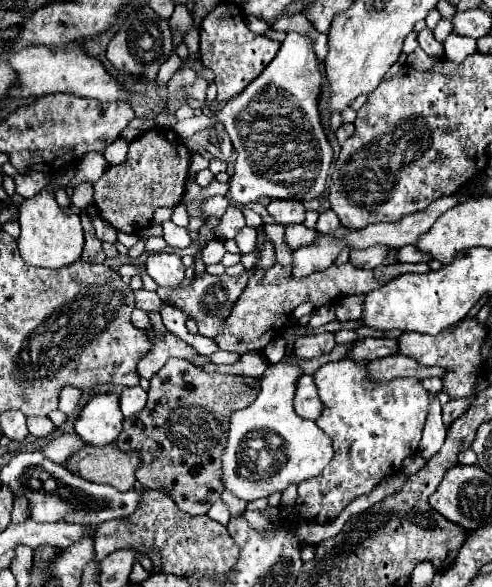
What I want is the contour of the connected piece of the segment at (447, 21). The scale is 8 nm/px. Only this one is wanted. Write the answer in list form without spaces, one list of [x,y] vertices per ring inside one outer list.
[[[441,18],[439,24],[437,24],[437,28],[433,30],[433,34],[435,34],[435,38],[439,42],[443,42],[451,32],[453,32],[453,18]]]

